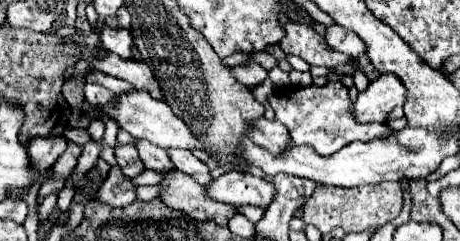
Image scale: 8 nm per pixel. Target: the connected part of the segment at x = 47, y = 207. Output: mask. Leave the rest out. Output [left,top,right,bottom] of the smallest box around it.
[40,193,58,225]

